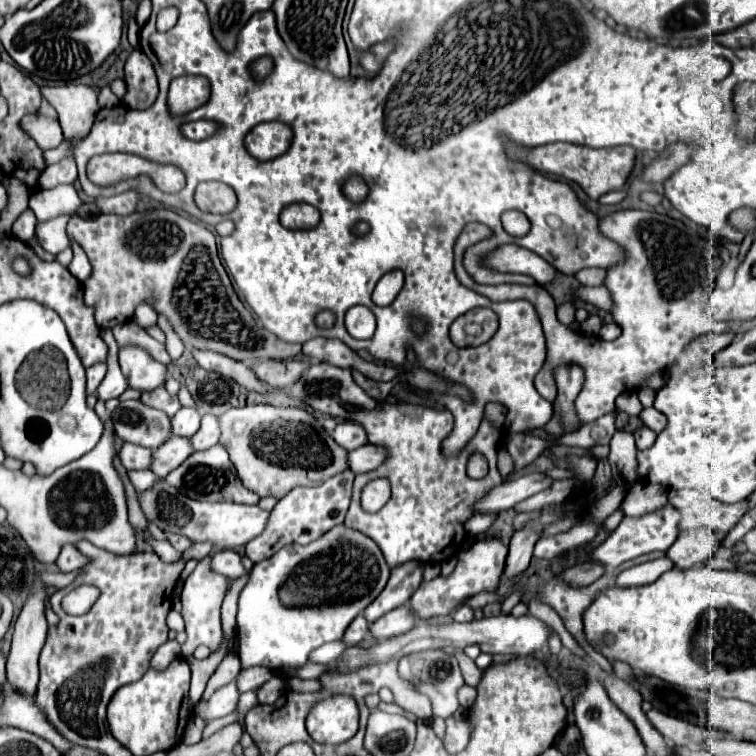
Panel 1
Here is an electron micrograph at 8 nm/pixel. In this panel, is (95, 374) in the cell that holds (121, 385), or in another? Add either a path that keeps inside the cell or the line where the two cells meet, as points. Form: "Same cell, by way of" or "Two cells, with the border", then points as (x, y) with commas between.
Two cells, with the border (96, 393), (99, 384), (101, 384), (103, 378), (105, 377), (105, 374), (107, 373), (108, 366), (106, 365), (106, 363)

